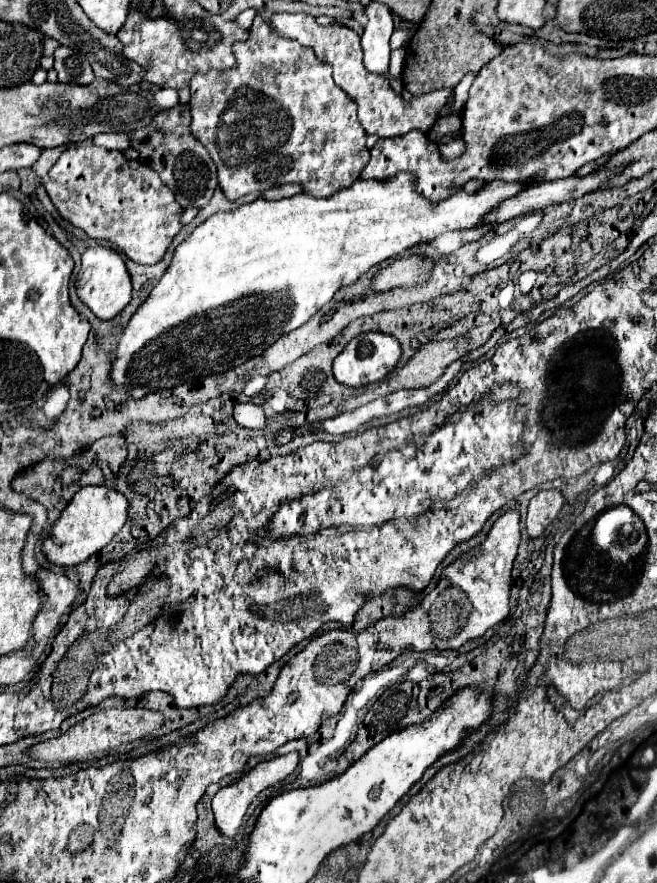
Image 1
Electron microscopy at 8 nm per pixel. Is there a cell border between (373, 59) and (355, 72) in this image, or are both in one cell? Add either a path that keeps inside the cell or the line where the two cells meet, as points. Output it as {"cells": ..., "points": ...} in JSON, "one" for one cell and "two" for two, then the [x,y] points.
{"cells":"two","points":[[359,36],[364,66],[370,72],[383,76],[389,81],[391,88],[397,94],[401,94]]}

